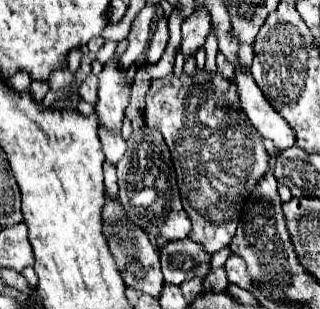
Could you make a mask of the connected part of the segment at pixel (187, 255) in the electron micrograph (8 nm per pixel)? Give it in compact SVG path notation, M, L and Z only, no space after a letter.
M191 239L167 243L161 249L161 265L167 283L179 285L185 279L205 277L209 273L211 257L201 249L201 245L193 243Z

